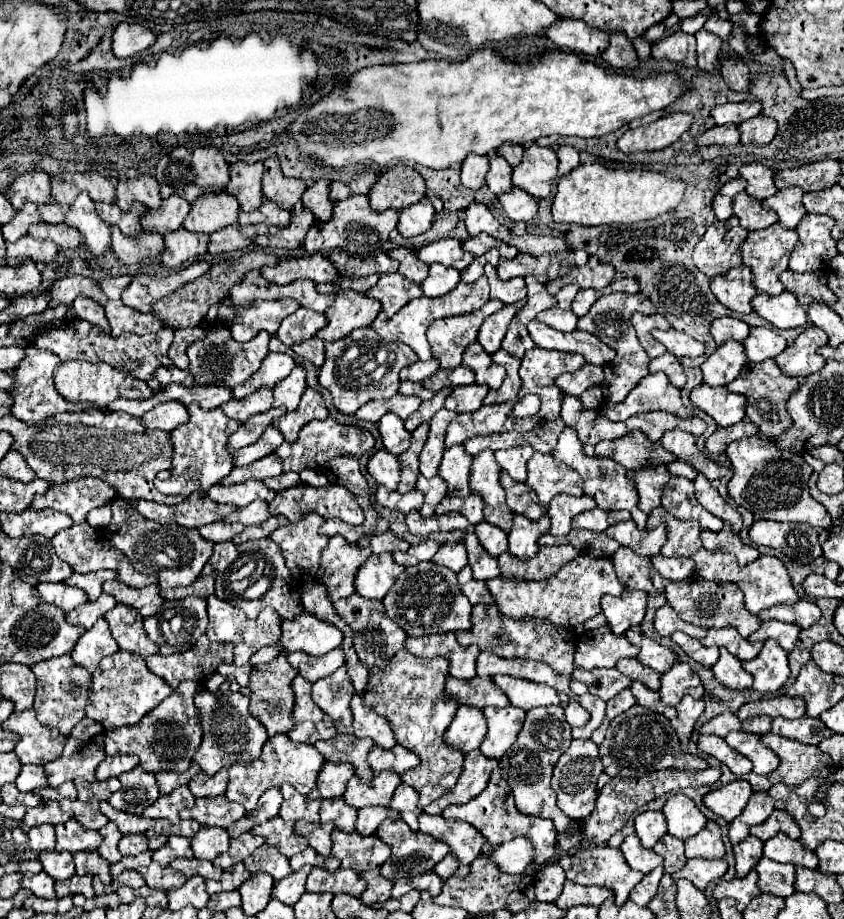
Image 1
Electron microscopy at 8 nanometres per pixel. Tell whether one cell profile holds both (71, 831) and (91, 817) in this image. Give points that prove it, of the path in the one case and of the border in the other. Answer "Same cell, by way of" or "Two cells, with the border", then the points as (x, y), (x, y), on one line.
Two cells, with the border (73, 817), (77, 821), (79, 821), (79, 823), (83, 825), (85, 829), (92, 829), (95, 831), (99, 830)

